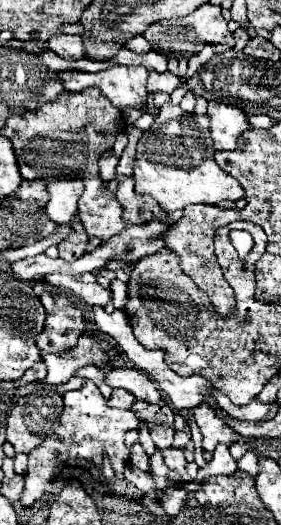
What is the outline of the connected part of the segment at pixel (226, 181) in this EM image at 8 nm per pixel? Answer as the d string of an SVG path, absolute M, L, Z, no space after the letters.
M165 103L161 107L155 123L151 125L151 129L147 133L143 133L143 137L137 143L137 159L135 159L135 171L133 171L135 191L139 195L153 197L167 213L175 211L175 209L185 209L191 203L219 205L225 199L229 199L229 201L243 199L245 197L243 187L231 175L221 171L221 167L215 163L213 155L215 155L215 151L213 151L209 115L207 113L203 113L203 115L185 113L179 105Z

